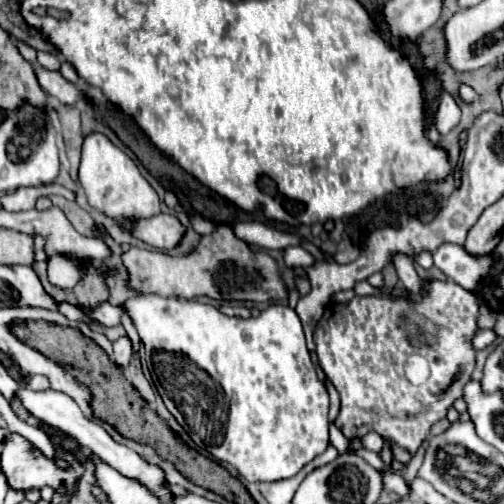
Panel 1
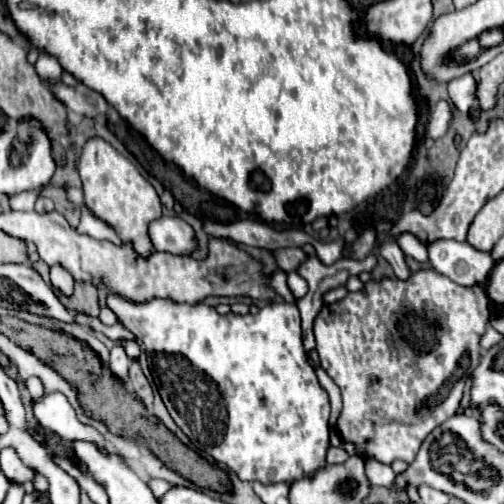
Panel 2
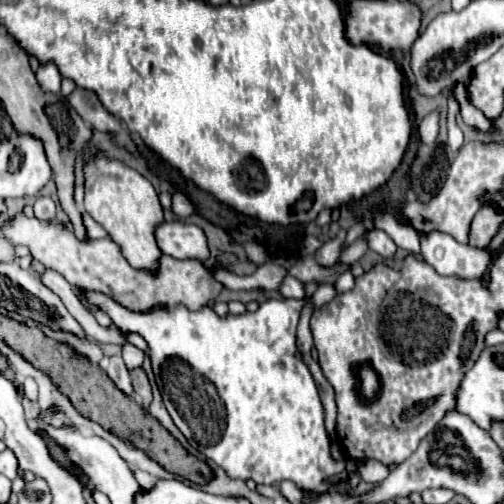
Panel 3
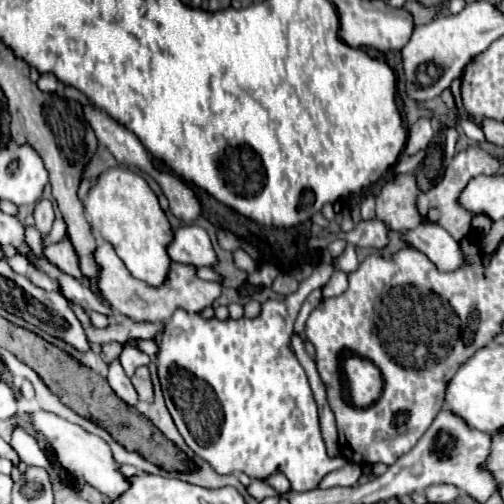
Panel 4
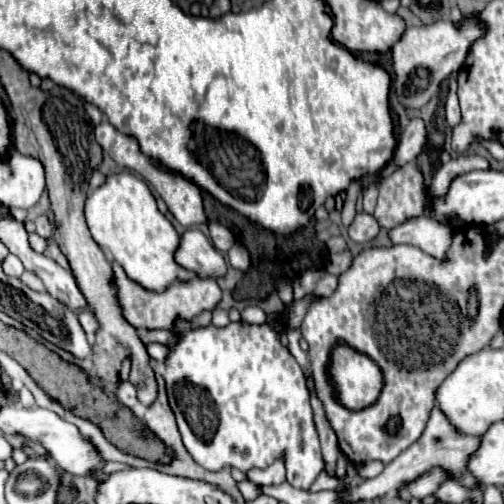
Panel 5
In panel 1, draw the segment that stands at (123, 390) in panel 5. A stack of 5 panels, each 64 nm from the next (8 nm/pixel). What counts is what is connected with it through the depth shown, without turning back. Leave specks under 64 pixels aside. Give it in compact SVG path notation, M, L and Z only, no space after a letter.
M122 336L114 342L114 362L118 366L126 366L132 358L132 340L128 336Z

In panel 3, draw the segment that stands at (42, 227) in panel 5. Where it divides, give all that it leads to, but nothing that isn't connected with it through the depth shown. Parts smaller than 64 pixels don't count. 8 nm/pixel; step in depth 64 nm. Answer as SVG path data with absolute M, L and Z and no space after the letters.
M36 198L34 202L34 216L42 220L52 220L56 216L54 202L50 198Z

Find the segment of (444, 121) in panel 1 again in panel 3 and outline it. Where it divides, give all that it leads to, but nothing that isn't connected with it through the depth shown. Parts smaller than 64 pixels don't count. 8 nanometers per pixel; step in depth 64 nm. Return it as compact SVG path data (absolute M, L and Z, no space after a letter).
M430 112L426 118L422 118L422 122L418 124L418 132L422 144L432 144L440 132L440 112Z

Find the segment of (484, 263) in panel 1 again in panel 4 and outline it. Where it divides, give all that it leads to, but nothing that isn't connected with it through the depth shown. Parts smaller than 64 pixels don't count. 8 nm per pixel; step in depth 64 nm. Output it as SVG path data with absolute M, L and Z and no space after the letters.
M420 222L414 230L406 230L402 240L420 250L440 272L454 272L468 260L460 244L438 224Z

